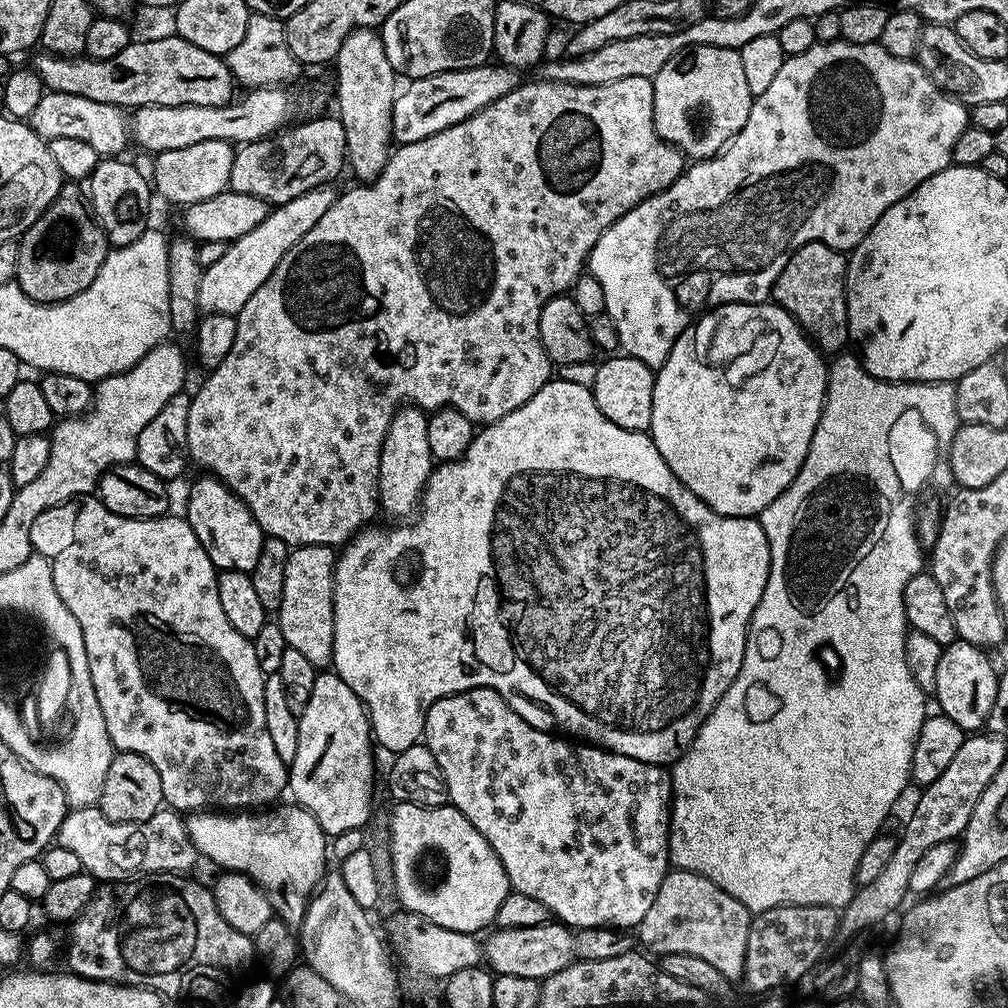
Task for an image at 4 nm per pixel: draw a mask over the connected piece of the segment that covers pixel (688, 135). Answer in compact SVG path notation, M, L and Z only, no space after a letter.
M702 46L683 48L658 74L651 77L654 90L654 126L658 134L668 144L673 144L689 161L709 160L728 147L737 134L746 126L746 118L750 118L750 110L754 97L750 94L750 86L742 70L742 58L735 48L722 46Z

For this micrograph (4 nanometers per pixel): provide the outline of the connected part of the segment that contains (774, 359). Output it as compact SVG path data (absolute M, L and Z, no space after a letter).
M774 302L762 304L722 304L711 309L695 321L694 327L687 328L674 342L666 362L655 373L654 410L652 411L652 427L650 435L654 446L658 446L658 454L666 458L666 466L674 470L674 474L696 497L710 510L723 516L759 517L763 508L770 506L782 490L786 490L794 482L806 454L810 450L810 442L814 438L814 430L820 421L824 409L824 395L828 389L828 364L819 348L804 335L798 322L786 310L782 310Z

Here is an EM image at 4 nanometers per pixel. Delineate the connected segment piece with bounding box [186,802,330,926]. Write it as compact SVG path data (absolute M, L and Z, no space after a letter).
M289 802L285 808L276 807L280 806L272 806L267 810L236 810L231 814L220 810L201 810L187 817L188 837L192 839L192 844L203 859L205 856L206 859L221 864L221 869L240 872L250 877L268 895L279 919L285 924L300 926L304 923L308 904L326 875L324 852L326 856L330 844L322 826L318 826L316 819L299 804Z

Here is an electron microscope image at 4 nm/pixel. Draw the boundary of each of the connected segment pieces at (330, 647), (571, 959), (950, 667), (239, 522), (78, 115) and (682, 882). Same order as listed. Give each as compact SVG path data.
M302 544L293 547L286 558L286 579L278 623L287 647L301 652L318 670L332 663L334 650L334 574L337 549L330 544Z
M559 922L526 926L518 930L496 928L493 933L488 944L486 940L486 964L496 976L514 974L514 978L534 978L543 982L550 974L566 970L566 966L570 966L578 959L573 929Z
M955 639L944 645L944 653L938 661L938 670L934 670L934 698L943 715L948 716L966 734L976 734L987 725L990 710L998 698L998 668L992 665L987 651L976 648L970 642Z
M204 474L201 477L188 492L186 519L189 526L194 534L198 534L198 542L202 542L202 550L206 550L215 568L251 574L258 562L262 542L266 539L264 531L260 529L254 514L250 514L242 498L238 498L215 476Z
M45 91L30 117L32 128L44 139L79 138L94 146L101 158L116 158L130 144L130 120L125 109L106 102L90 102L90 98L78 98L78 94L62 94Z
M670 870L658 886L658 898L650 906L646 918L638 926L638 940L649 953L695 954L710 962L730 981L736 982L744 975L746 948L750 938L753 913L738 898L730 898L726 890L714 886L706 878L693 872Z

